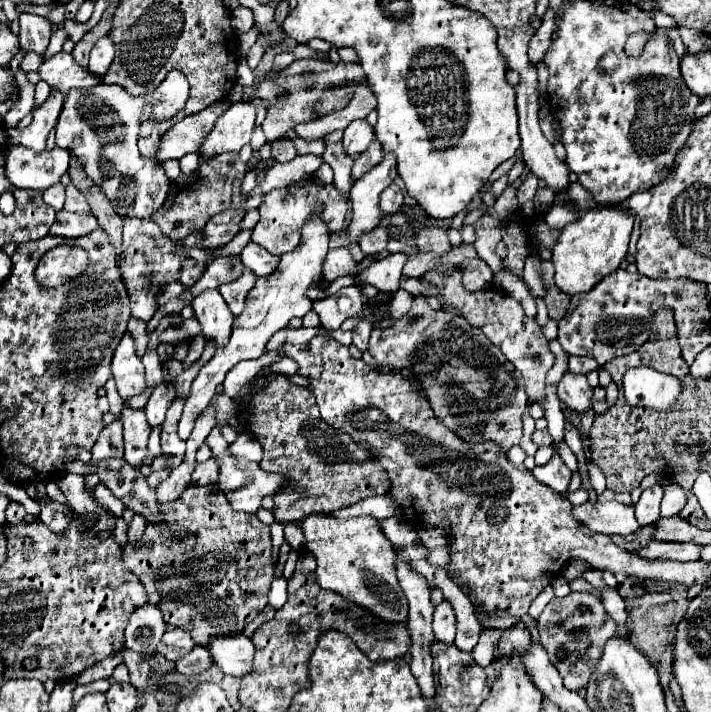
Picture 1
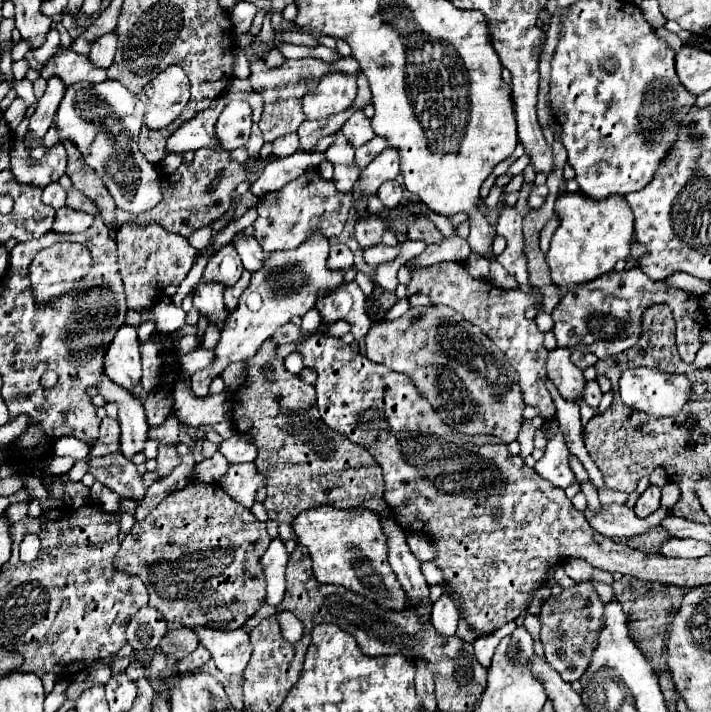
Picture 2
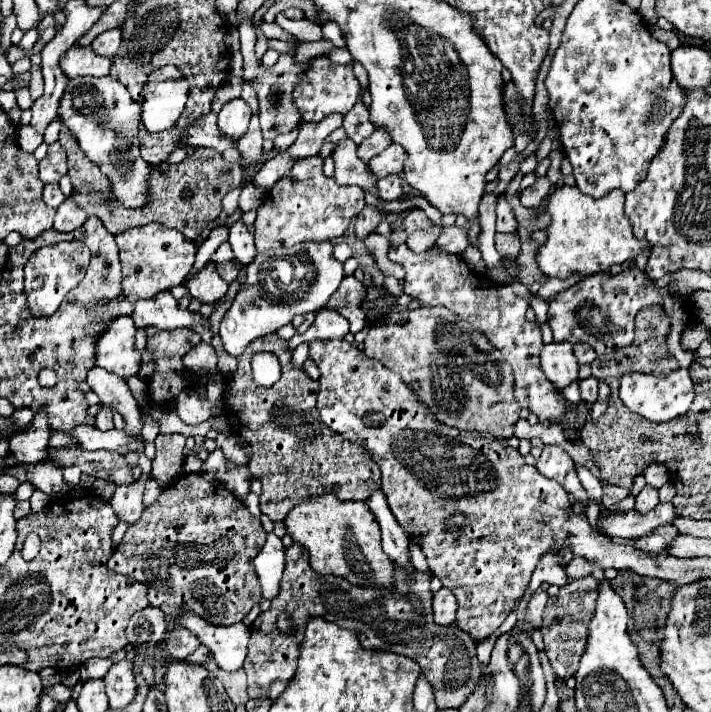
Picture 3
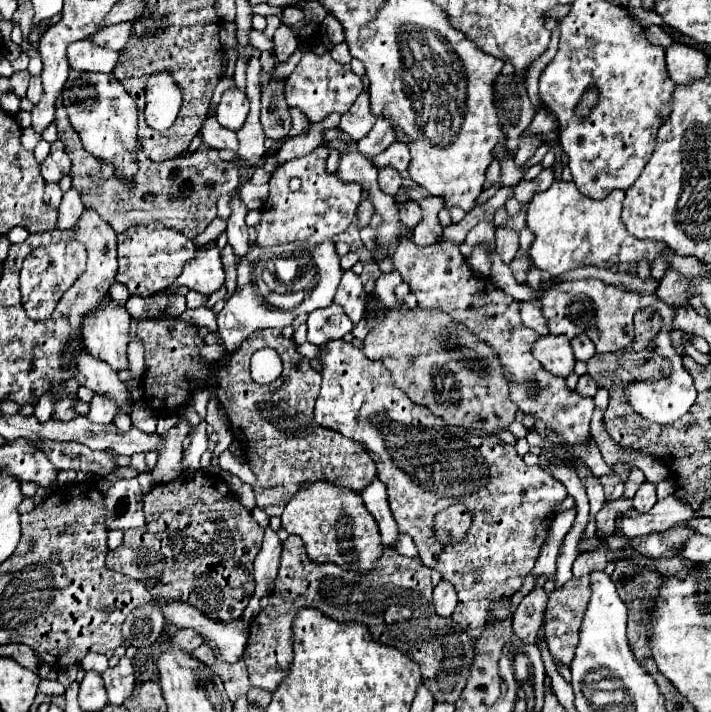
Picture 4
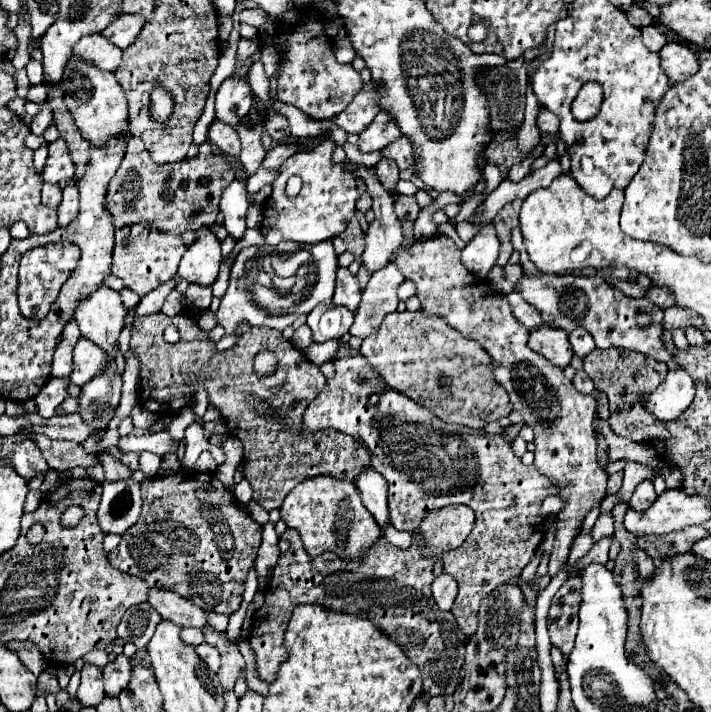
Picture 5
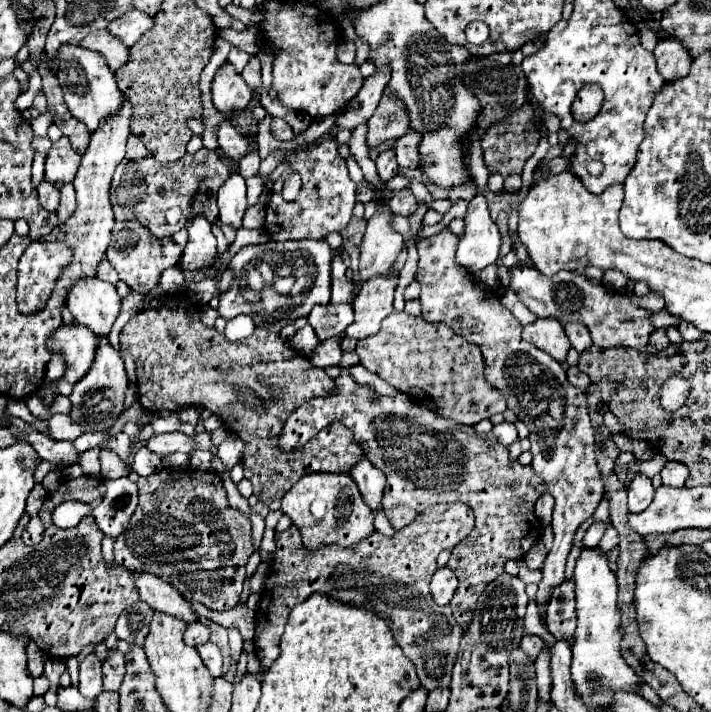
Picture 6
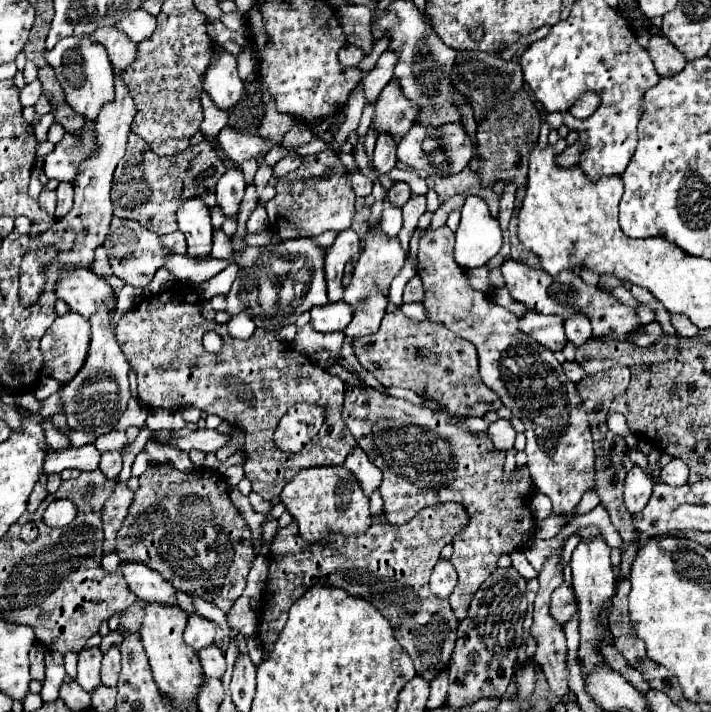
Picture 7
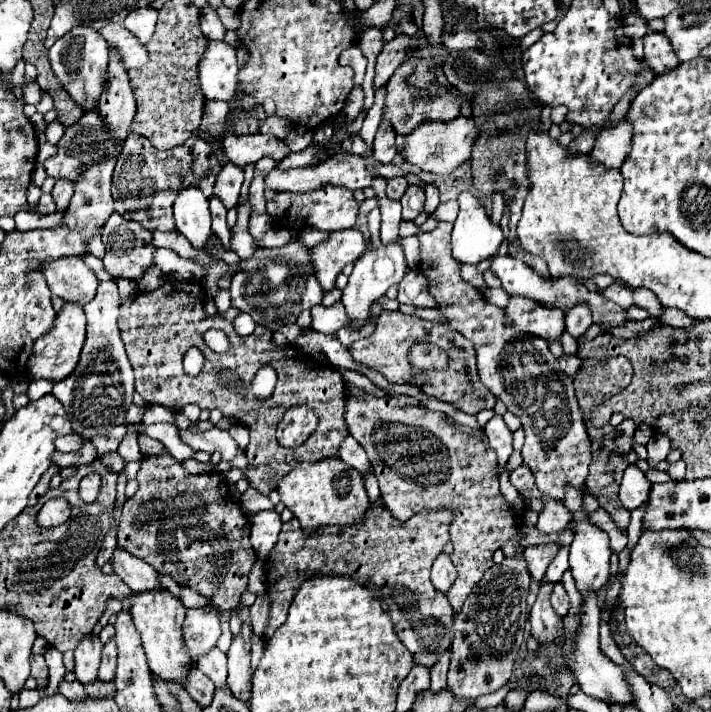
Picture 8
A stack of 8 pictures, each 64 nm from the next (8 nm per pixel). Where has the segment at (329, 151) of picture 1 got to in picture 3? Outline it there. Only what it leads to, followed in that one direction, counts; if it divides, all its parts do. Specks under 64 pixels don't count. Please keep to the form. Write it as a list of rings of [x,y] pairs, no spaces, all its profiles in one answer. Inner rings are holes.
[[[344,140],[334,146],[334,152],[332,152],[334,162],[336,162],[334,178],[342,186],[360,186],[364,192],[374,194],[382,202],[382,198],[378,196],[378,188],[376,188],[376,176],[370,170],[370,166],[358,158],[356,148],[358,146],[352,140]]]

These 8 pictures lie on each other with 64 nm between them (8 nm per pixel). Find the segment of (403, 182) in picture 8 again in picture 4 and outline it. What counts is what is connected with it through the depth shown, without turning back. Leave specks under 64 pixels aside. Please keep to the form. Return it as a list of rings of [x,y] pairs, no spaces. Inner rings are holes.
[[[414,200],[400,202],[400,204],[398,204],[398,210],[400,210],[400,222],[402,222],[408,230],[412,230],[412,228],[420,222],[420,218],[422,218],[422,210],[420,210],[418,202],[414,202]]]

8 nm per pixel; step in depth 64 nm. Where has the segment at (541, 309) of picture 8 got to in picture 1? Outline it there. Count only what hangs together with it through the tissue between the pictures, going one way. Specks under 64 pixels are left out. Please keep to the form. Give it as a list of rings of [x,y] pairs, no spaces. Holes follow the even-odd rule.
[[[564,372],[562,380],[558,382],[558,398],[572,410],[584,412],[590,408],[590,398],[592,398],[592,388],[586,382],[584,374],[572,374]]]

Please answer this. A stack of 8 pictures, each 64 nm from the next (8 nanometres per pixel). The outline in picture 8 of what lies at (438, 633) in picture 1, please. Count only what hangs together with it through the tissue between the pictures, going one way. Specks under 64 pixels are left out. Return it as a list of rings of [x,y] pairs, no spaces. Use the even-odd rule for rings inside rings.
[[[442,552],[432,564],[432,584],[436,590],[446,592],[454,580],[456,580],[456,568],[450,560],[450,554]]]

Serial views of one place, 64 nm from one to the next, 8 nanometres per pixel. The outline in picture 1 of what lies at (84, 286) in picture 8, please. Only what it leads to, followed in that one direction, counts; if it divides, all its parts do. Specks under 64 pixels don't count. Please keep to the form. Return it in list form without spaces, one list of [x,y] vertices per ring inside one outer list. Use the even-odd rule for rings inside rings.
[[[126,332],[122,336],[122,340],[118,342],[112,362],[110,362],[110,372],[112,372],[112,378],[116,380],[118,394],[124,400],[146,390],[144,366],[142,366],[140,356],[136,354],[134,336],[130,332]]]

